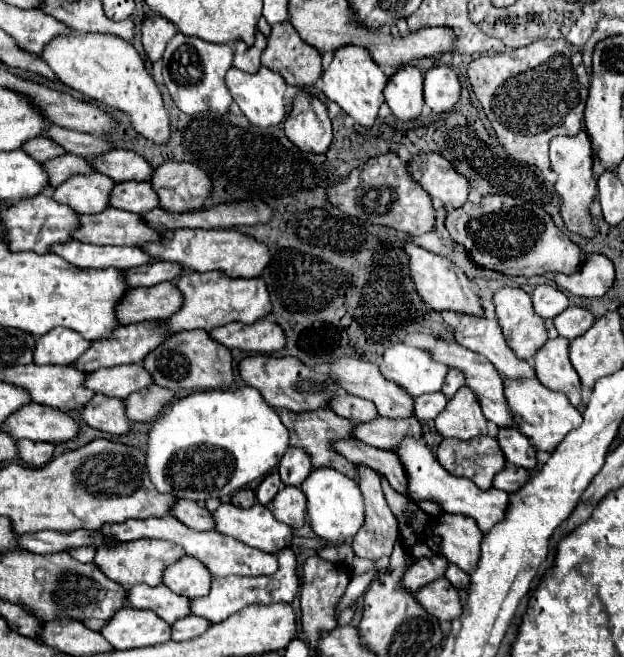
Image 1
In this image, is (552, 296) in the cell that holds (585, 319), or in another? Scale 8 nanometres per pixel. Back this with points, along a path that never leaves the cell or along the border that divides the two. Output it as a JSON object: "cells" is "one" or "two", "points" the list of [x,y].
{"cells":"two","points":[[551,321],[553,318],[556,318],[559,314],[561,314],[563,310],[566,310],[571,304]]}

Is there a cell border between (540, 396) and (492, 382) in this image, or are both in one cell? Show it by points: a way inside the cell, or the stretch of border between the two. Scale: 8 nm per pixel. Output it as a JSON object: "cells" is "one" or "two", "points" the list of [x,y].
{"cells":"two","points":[[504,378],[504,391],[506,401],[509,403],[510,409],[513,411],[514,423],[517,423],[517,427]]}

